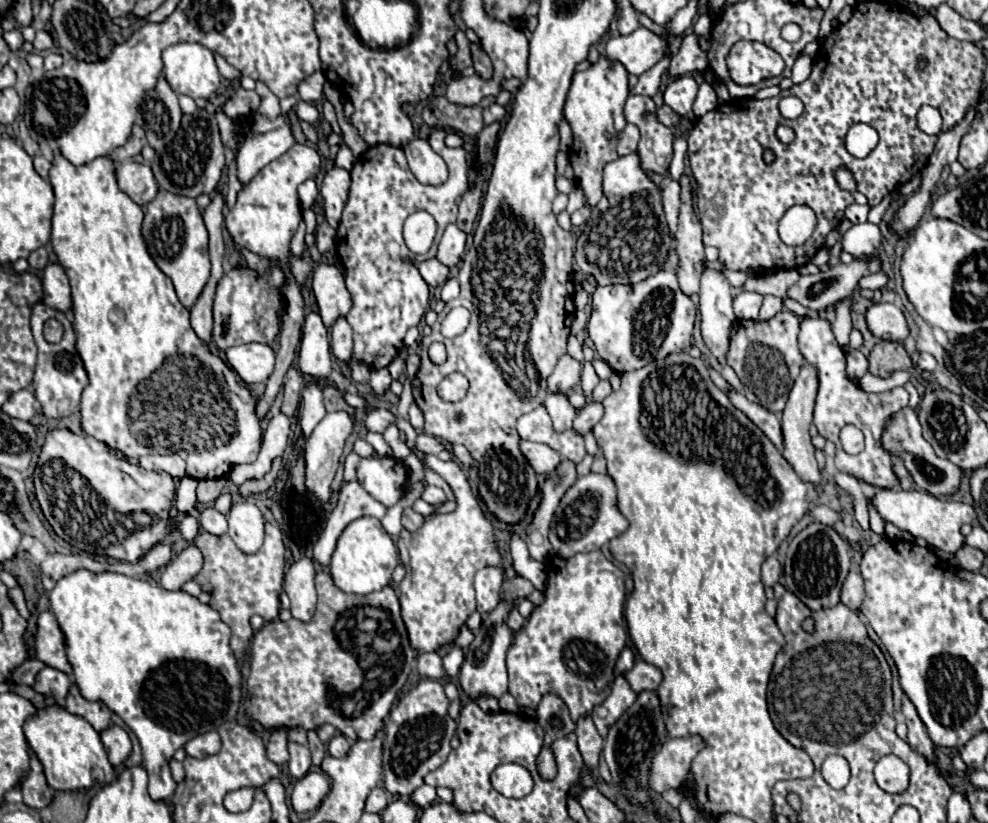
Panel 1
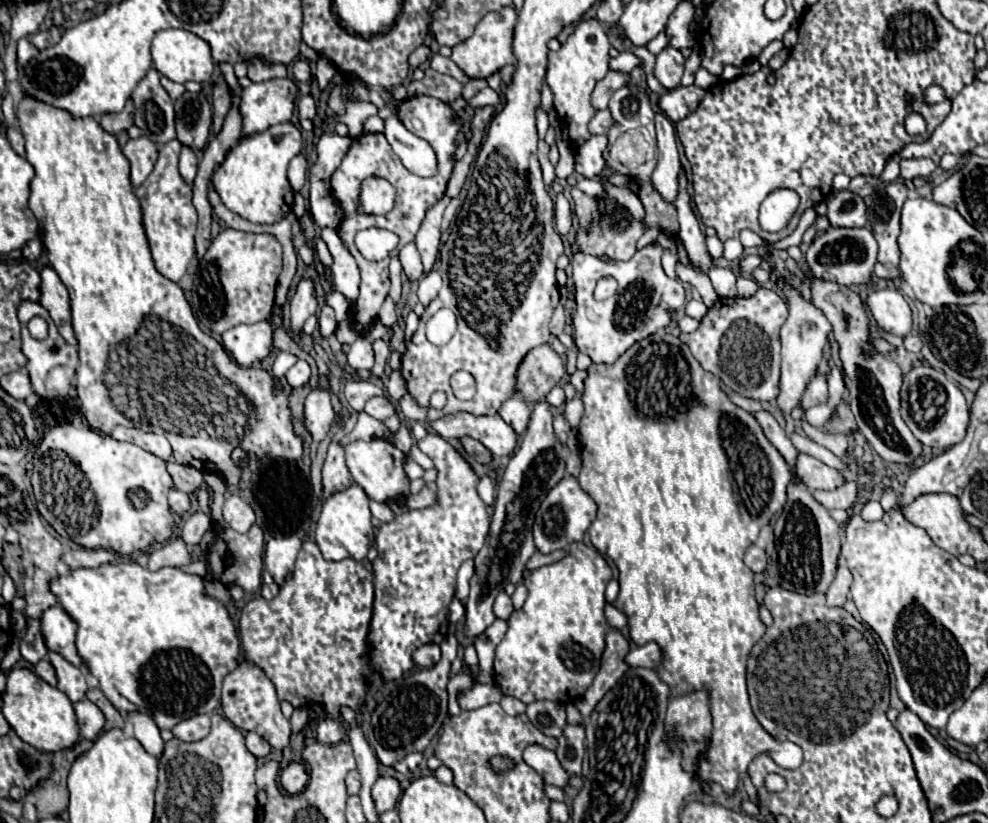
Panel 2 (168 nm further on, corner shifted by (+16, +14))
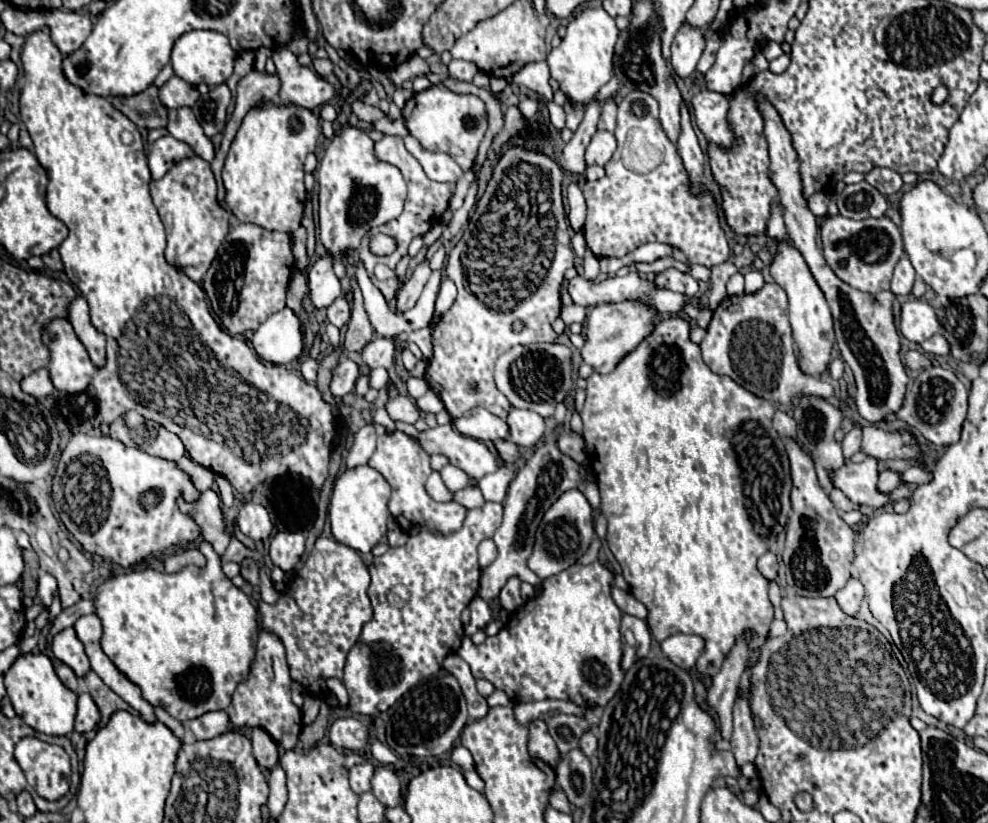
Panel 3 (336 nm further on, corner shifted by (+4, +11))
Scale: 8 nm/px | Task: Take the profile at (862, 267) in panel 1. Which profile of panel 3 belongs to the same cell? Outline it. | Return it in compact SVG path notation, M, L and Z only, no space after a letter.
M824 215L820 223L820 237L830 269L844 283L866 293L880 293L890 289L896 261L900 261L900 257L904 255L900 229L890 217L868 217L864 221L856 221L842 215Z

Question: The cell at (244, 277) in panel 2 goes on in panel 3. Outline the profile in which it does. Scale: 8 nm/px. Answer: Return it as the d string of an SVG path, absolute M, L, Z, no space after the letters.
M240 223L228 231L222 247L218 249L218 257L212 261L202 281L202 289L228 333L244 335L256 331L272 313L284 309L292 269L294 257L288 233Z

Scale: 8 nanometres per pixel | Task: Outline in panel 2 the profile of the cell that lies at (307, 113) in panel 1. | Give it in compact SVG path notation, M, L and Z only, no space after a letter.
M300 96L296 106L298 106L298 114L300 114L300 118L314 118L314 114L316 114L316 106L314 106L312 96Z

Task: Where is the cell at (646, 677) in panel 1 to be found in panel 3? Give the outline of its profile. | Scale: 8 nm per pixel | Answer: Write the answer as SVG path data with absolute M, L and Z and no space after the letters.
M672 635L662 641L662 653L678 667L694 669L700 653L704 651L704 639L700 635Z

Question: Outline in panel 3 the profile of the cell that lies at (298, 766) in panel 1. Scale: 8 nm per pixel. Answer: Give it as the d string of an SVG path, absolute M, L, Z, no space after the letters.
M260 629L258 647L256 647L256 659L250 669L250 677L238 685L234 691L232 703L226 709L230 715L230 721L236 727L260 727L266 729L276 743L280 743L286 751L296 747L298 735L302 731L302 713L292 703L290 697L290 673L286 663L286 653L280 637L276 633L268 633L266 629Z

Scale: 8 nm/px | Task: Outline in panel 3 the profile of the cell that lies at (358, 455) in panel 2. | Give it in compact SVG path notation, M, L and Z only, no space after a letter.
M392 431L386 435L378 437L378 447L374 451L374 455L368 461L370 467L374 467L376 471L380 471L386 481L392 487L392 499L388 503L390 513L396 517L396 521L400 523L400 527L406 533L416 533L414 529L432 529L436 533L454 533L462 527L464 519L466 519L466 511L462 505L456 505L456 501L448 501L448 503L438 503L434 501L426 489L424 483L428 479L428 475L432 473L430 469L430 455L424 453L424 449L420 447L420 443L414 437L408 437L400 431Z

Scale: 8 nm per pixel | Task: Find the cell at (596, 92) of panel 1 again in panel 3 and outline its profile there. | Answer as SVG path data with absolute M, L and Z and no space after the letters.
M602 7L584 9L570 19L570 23L566 25L566 35L562 37L560 45L554 47L546 57L550 75L558 81L560 89L566 93L570 101L590 103L596 91L614 77L612 55L616 39L618 39L616 23Z

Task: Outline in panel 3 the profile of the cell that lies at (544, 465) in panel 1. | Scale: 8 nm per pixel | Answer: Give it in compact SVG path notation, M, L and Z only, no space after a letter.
M476 407L468 413L464 413L464 417L458 419L458 431L466 437L474 437L480 441L498 441L498 439L506 439L508 437L508 425L506 421L502 421L500 417L492 415L490 411Z

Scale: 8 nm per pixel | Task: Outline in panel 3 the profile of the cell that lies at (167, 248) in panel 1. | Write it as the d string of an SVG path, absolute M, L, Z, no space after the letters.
M200 157L184 159L176 163L160 181L152 181L150 191L166 227L168 263L180 267L190 279L200 283L228 233L230 219L230 213L216 199L216 181L210 163Z

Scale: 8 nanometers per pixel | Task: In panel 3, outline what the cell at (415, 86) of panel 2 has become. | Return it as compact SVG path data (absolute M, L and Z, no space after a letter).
M452 59L452 63L448 65L448 71L450 71L452 79L460 79L460 81L470 83L478 69L476 69L476 65L472 65L472 61L456 61L456 59Z

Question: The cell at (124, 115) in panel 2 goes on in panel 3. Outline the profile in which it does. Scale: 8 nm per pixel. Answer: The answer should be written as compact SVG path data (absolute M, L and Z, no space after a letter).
M150 85L144 93L136 93L136 97L110 97L110 103L138 127L154 129L168 123L168 109L158 101L156 85Z

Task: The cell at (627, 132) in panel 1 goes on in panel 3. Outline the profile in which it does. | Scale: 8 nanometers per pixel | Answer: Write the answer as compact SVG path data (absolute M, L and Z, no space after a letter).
M606 101L604 103L604 113L600 113L598 129L614 131L614 127L616 127L616 103L614 101Z

